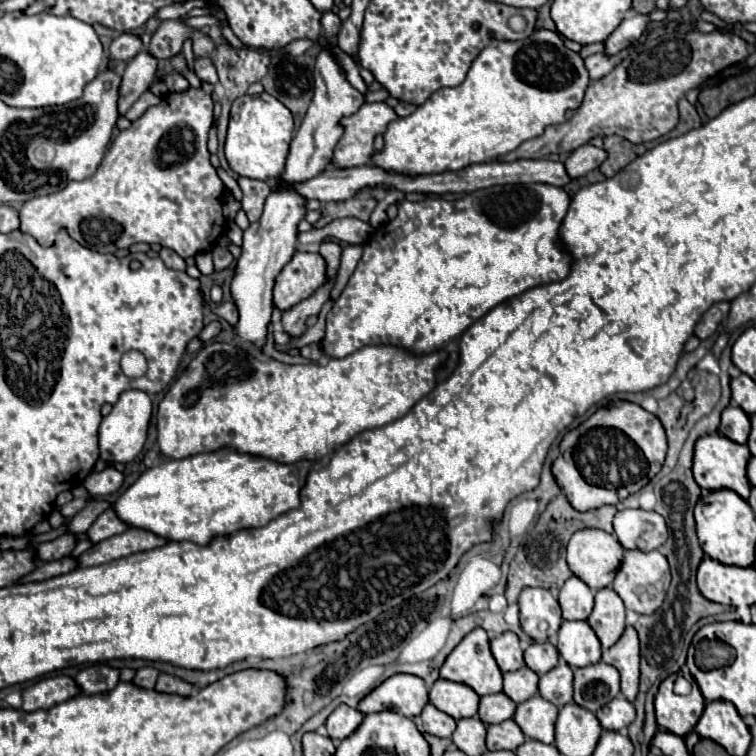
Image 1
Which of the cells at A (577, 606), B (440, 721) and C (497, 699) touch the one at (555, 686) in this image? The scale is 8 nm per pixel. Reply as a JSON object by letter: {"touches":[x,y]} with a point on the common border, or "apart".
{"A":"apart","B":"apart","C":"apart"}

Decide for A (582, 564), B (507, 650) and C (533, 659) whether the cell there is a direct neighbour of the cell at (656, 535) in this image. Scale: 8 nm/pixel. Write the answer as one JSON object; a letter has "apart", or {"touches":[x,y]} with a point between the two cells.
{"A":{"touches":[618,541]},"B":"apart","C":"apart"}

